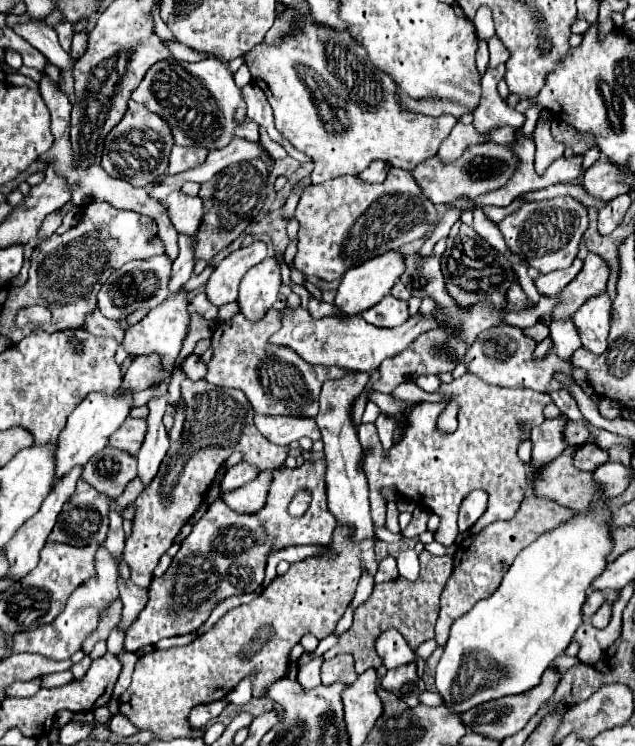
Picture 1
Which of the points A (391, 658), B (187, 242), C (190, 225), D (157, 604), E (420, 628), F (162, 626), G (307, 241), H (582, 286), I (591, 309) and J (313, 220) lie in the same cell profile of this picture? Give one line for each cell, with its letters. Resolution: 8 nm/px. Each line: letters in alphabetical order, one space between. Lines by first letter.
A
B
C
D F
E
G J
H
I

